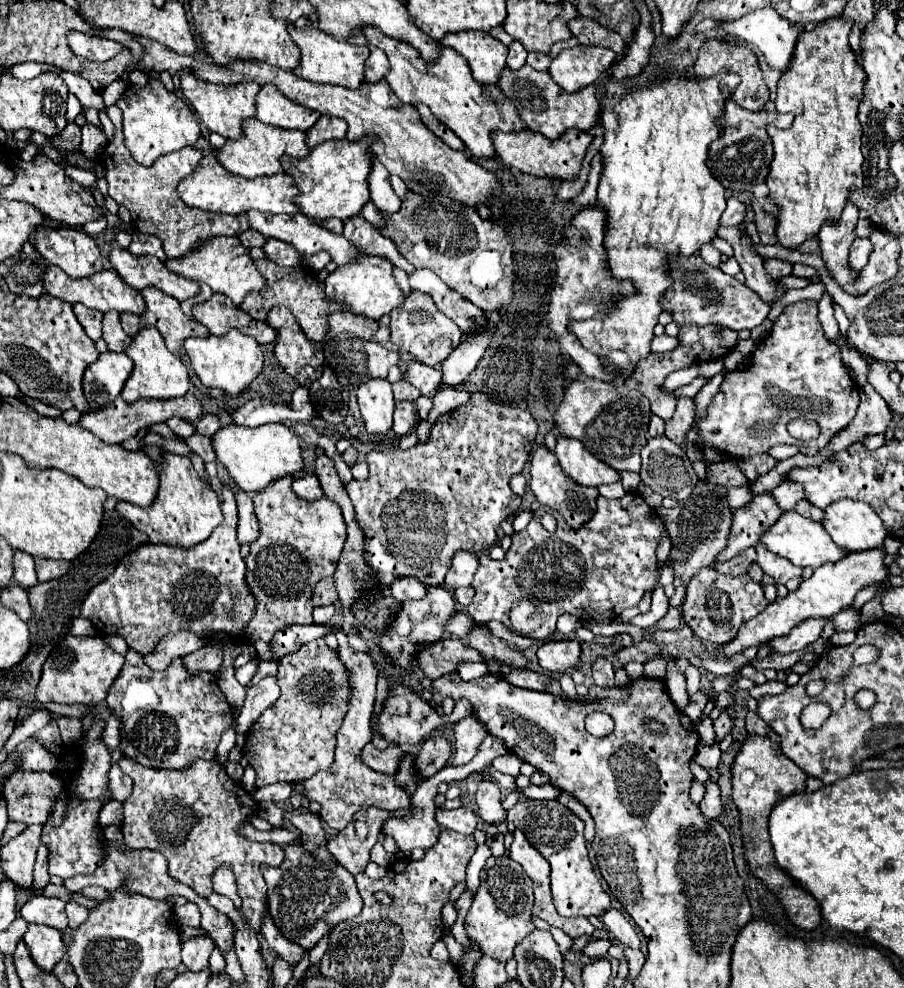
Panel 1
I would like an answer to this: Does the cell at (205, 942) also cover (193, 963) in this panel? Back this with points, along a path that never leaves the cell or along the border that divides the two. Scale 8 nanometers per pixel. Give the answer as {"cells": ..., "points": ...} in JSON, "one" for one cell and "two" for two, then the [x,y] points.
{"cells":"one","points":[[195,963]]}

